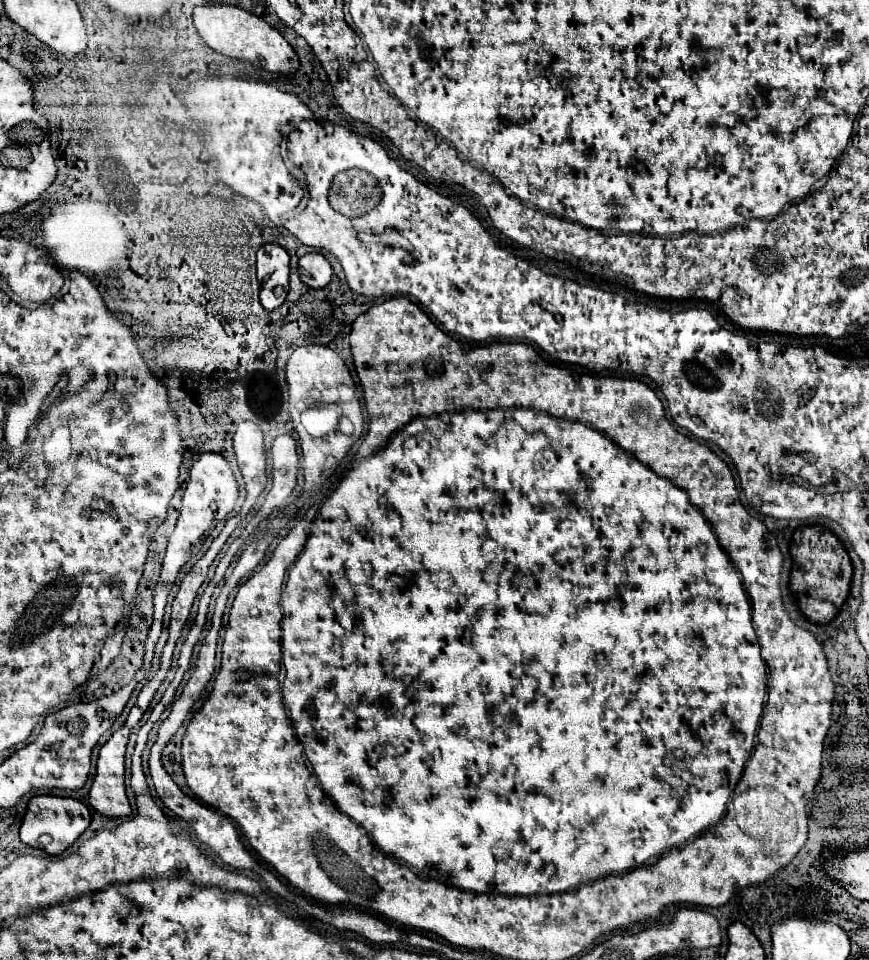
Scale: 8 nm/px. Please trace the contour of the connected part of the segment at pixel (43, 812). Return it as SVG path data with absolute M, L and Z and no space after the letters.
M34 796L28 802L28 812L20 826L20 840L28 846L46 850L48 854L64 852L90 824L90 810L84 802L72 798L58 798L58 796Z

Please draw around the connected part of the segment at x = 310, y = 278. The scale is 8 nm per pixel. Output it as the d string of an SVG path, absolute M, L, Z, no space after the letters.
M312 252L312 254L304 254L300 258L298 274L306 286L324 288L332 278L332 268L330 268L330 262L326 260L324 254Z

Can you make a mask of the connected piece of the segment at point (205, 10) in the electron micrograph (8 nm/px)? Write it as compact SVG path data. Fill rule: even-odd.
M202 6L194 10L194 26L200 38L216 52L228 58L248 60L256 68L266 68L274 74L290 74L300 70L300 60L294 48L284 40L284 36L266 24L262 18L234 8L234 6Z

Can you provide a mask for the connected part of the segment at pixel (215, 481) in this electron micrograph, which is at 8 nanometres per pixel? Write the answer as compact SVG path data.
M212 452L202 454L190 470L190 480L188 480L188 486L184 492L180 518L168 540L168 548L166 548L166 556L164 556L164 572L162 572L160 582L164 582L166 586L174 584L174 578L178 576L178 566L184 566L190 560L192 548L200 544L200 540L214 526L214 522L224 520L232 512L236 498L238 498L238 486L236 486L236 480L234 480L234 474L232 474L228 462L220 454L212 454Z

